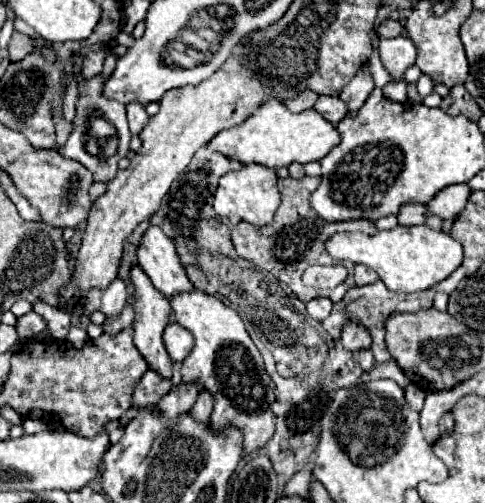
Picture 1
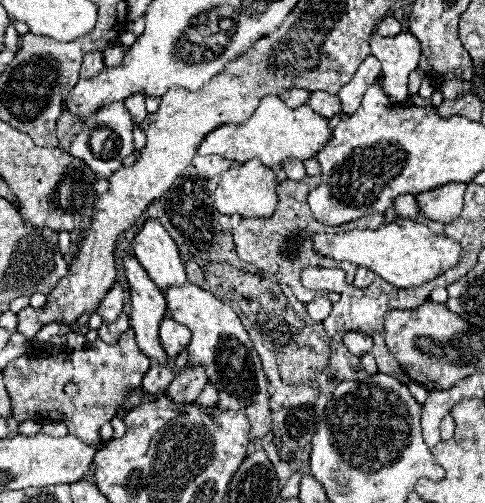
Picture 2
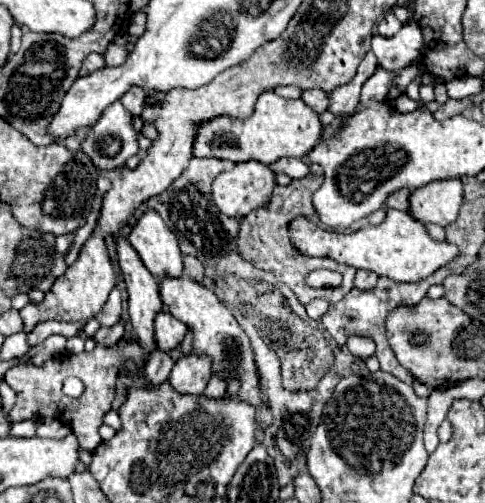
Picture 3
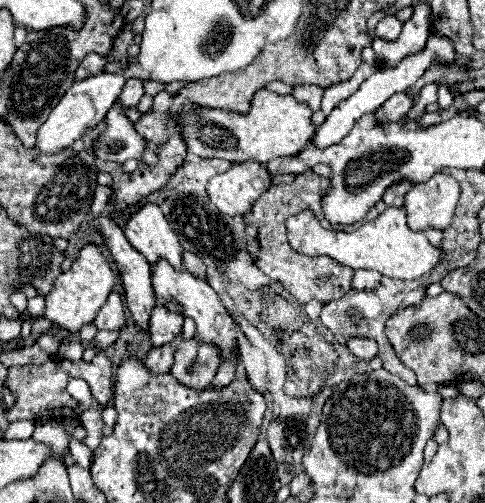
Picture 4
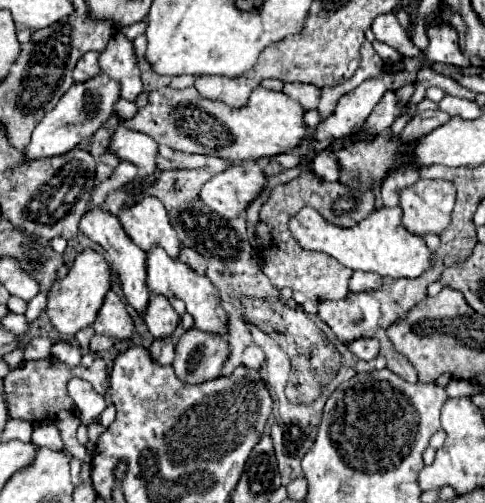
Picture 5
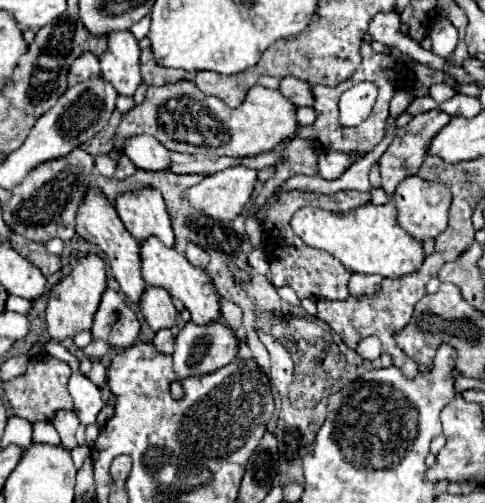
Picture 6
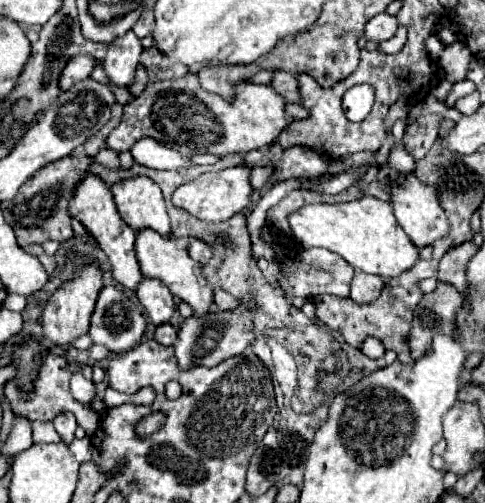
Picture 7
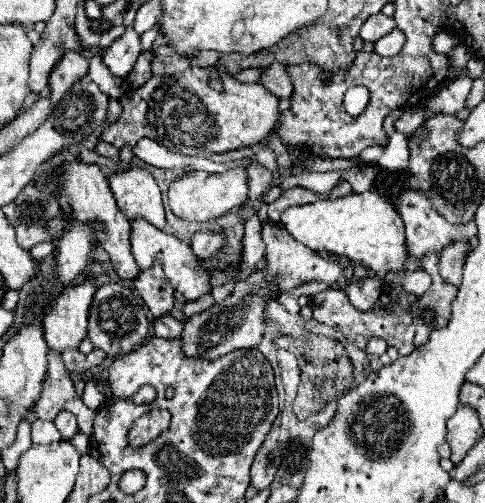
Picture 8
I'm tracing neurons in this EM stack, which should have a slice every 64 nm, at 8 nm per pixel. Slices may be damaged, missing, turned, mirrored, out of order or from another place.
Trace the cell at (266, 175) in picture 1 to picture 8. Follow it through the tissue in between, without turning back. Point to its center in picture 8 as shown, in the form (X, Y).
(197, 197)

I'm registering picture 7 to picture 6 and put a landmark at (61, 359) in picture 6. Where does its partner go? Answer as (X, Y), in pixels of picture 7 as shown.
(61, 359)

